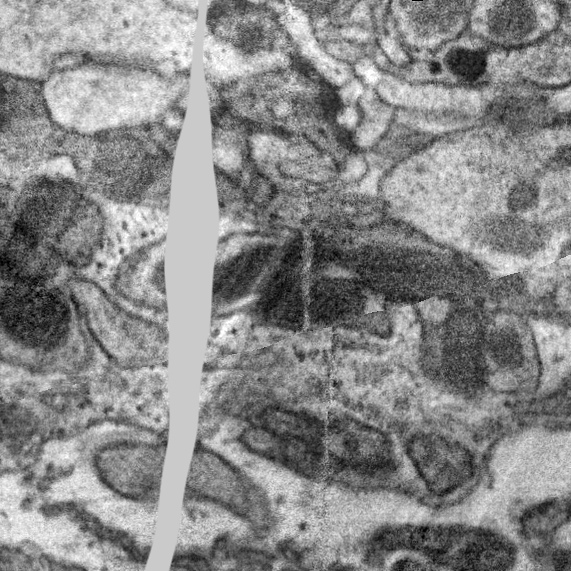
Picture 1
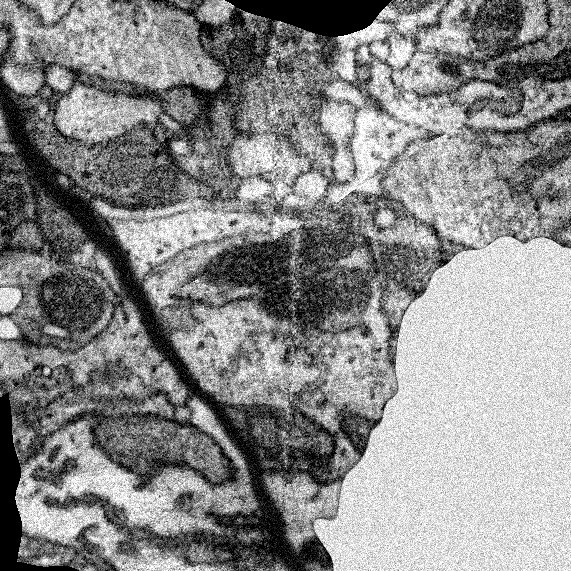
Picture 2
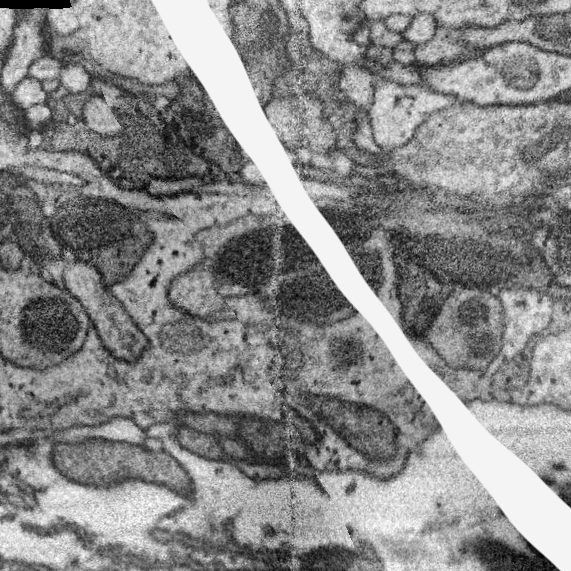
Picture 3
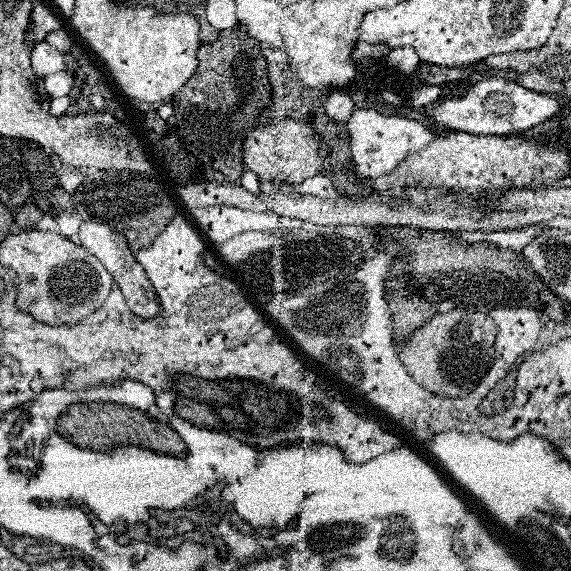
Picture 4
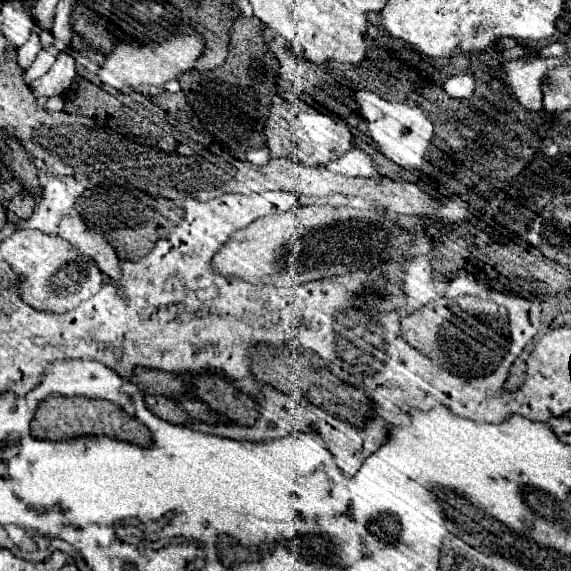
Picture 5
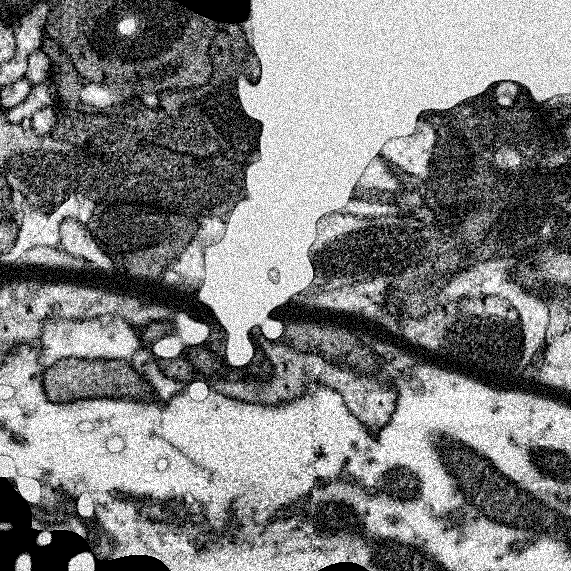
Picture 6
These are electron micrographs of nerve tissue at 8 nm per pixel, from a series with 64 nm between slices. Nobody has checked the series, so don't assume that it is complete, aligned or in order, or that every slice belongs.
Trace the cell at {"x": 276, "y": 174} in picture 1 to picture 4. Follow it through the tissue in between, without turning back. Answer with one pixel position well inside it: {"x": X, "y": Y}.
{"x": 288, "y": 151}

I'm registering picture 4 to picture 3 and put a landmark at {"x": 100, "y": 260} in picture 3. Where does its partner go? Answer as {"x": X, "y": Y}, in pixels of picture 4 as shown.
{"x": 122, "y": 227}

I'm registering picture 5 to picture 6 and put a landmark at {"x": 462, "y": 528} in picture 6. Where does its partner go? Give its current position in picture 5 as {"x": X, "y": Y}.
{"x": 442, "y": 561}

